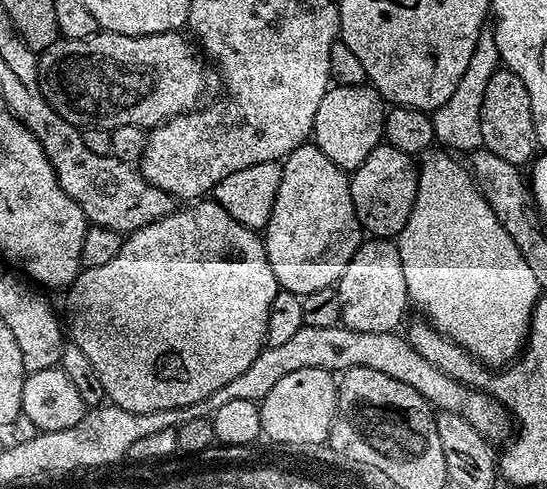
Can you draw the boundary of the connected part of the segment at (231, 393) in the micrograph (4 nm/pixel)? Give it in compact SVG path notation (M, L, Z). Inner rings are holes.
M344 325L335 327L301 327L283 345L266 346L259 357L251 363L246 372L223 389L215 389L211 397L203 397L195 405L187 405L179 409L163 409L146 415L132 415L127 409L119 409L112 405L94 407L86 410L85 416L71 429L62 431L42 431L29 440L29 447L21 447L21 451L29 451L33 455L33 471L37 467L67 467L71 473L77 473L80 467L105 467L108 463L117 463L128 456L131 445L151 433L176 429L182 423L196 419L208 419L218 409L227 405L227 401L251 401L257 403L265 399L267 393L287 373L295 373L299 369L323 369L340 373L348 367L366 367L379 369L379 373L387 373L387 377L395 377L395 381L403 381L411 385L429 404L439 411L450 411L461 414L488 441L495 439L508 440L511 435L511 416L500 401L494 399L487 391L469 387L460 383L455 377L443 373L423 353L409 344L408 338L397 331L387 333L359 333Z

